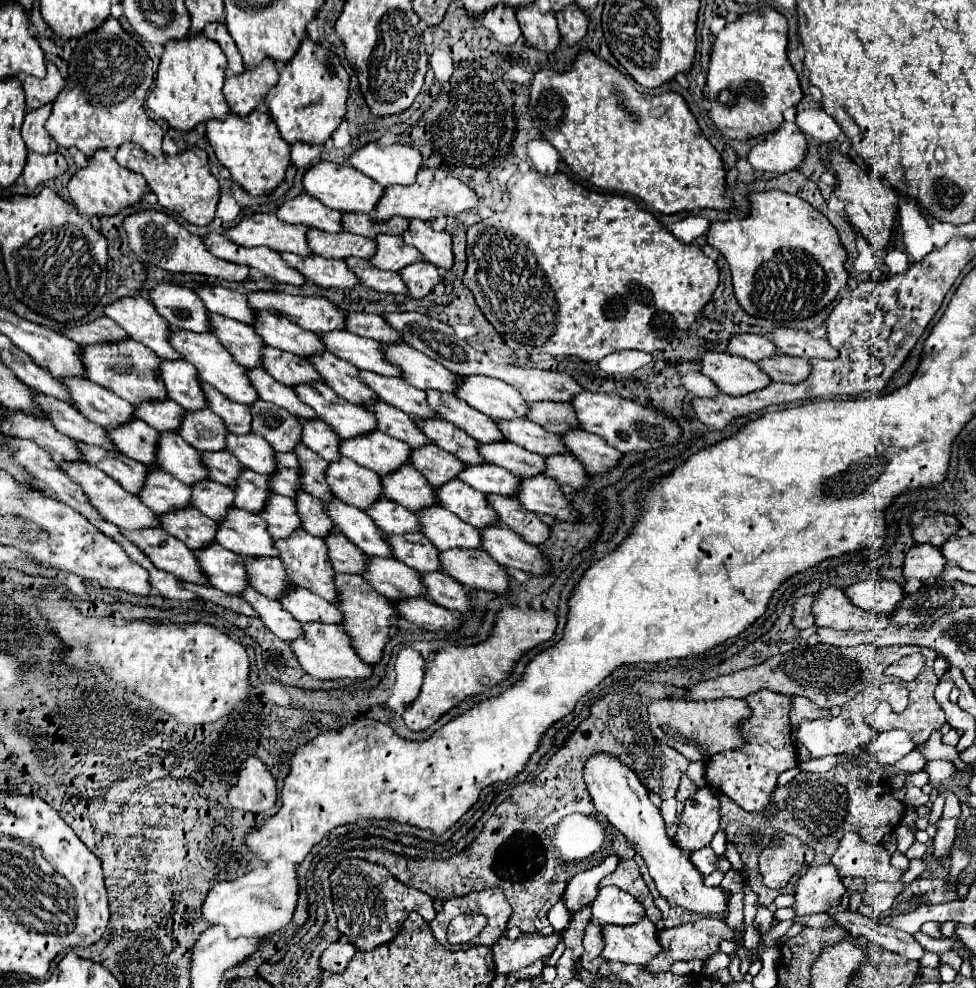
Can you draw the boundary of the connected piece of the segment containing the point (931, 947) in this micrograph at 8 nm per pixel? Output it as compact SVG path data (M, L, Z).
M921 931L916 932L914 934L914 938L920 943L920 945L929 952L934 952L939 955L943 954L948 950L954 950L955 944L950 939L939 939L931 937L927 934L924 934Z

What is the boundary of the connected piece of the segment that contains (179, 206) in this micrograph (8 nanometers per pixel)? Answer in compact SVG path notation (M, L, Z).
M124 142L116 152L116 162L132 172L140 172L146 178L152 192L158 196L158 204L168 212L180 214L184 220L196 226L204 226L212 222L220 188L218 188L218 180L210 174L208 154L204 150L194 146L176 156L162 154L158 158L150 158L148 154L144 154L144 150L140 150L140 146L132 142Z

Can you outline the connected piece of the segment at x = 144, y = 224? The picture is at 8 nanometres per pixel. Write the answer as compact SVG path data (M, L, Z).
M146 208L146 210L136 210L136 212L128 214L124 218L124 230L128 234L130 250L146 264L154 264L168 272L192 272L192 274L224 278L228 282L242 282L248 276L248 266L234 264L234 262L212 256L206 250L200 236L194 236L192 232L188 232L184 226L174 222L162 210Z

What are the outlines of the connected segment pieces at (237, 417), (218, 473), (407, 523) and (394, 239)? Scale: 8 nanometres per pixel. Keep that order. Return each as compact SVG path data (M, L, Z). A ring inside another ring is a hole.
M202 382L200 388L206 396L208 408L224 420L224 426L226 426L228 432L232 432L232 434L248 434L250 432L252 416L248 414L248 406L224 398L216 388L212 388L206 382Z
M228 450L204 452L202 464L208 468L208 478L226 486L232 486L232 478L236 478L236 470L240 470L240 462L228 454Z
M378 498L364 512L372 518L372 522L384 534L418 532L416 530L416 516L414 516L414 512L406 510L404 506L388 500L388 498Z
M390 234L376 236L376 252L372 258L368 258L372 266L380 270L394 270L394 272L420 260L422 260L422 254L418 254L416 248L404 244L400 236L390 236Z

